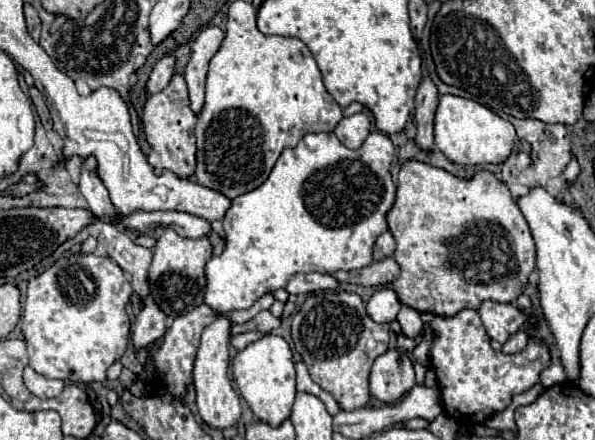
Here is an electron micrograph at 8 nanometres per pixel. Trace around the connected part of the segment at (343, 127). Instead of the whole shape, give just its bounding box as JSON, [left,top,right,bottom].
[335,113,369,149]

